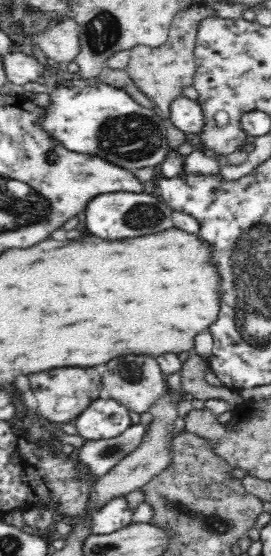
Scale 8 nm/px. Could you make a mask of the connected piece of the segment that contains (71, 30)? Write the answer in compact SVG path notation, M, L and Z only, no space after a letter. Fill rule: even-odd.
M72 19L56 22L50 30L38 32L23 40L23 45L38 45L56 63L67 64L80 52L79 26Z

